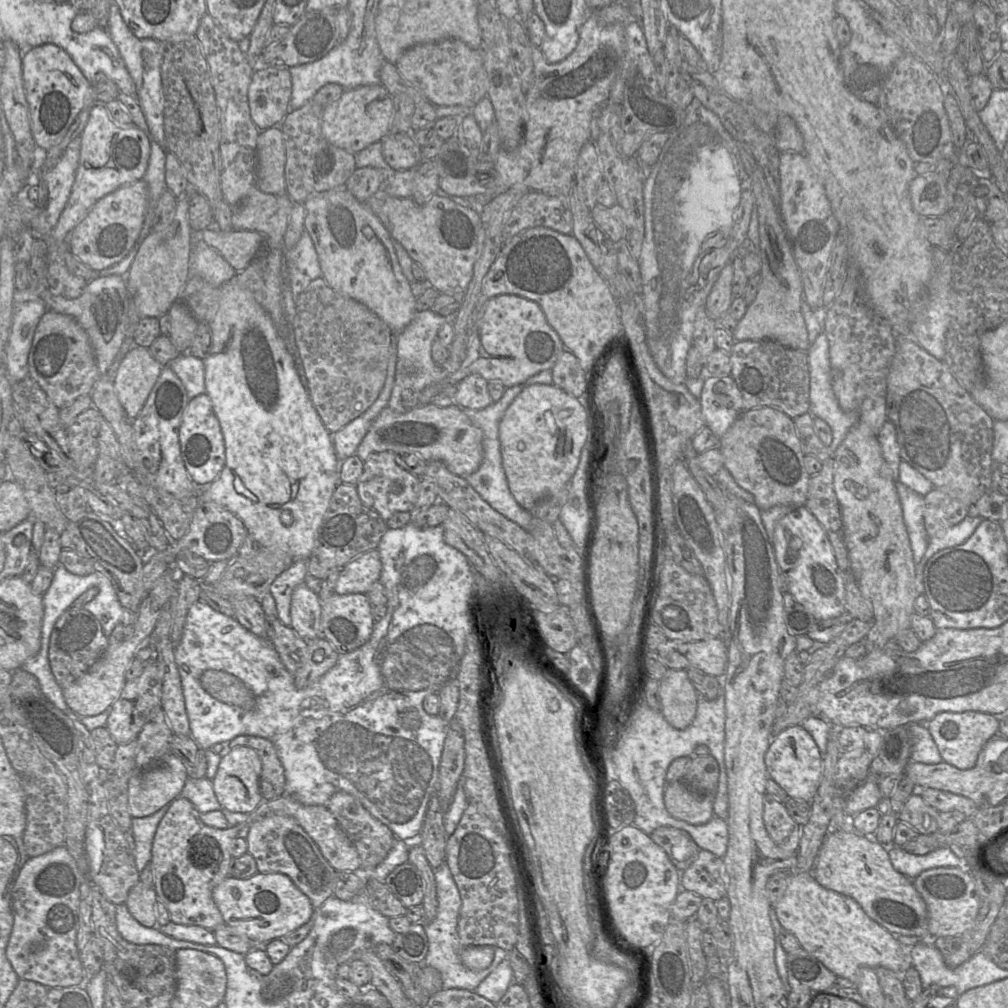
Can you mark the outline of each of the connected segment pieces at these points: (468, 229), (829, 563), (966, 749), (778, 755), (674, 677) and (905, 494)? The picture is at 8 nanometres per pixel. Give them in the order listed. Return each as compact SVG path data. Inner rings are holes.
M383 188L373 197L384 200L391 238L399 242L411 259L422 267L426 281L439 292L465 294L484 243L479 210L470 207L468 199L453 199L442 194L433 195L422 205L412 198L390 196Z
M805 507L794 508L776 524L772 539L775 559L788 583L788 590L817 621L836 618L845 612L843 577L828 536Z
M941 712L929 721L928 731L939 749L943 762L960 770L968 770L976 765L986 743L998 735L999 724L999 717L988 713Z
M802 725L788 727L772 738L765 754L765 765L768 777L777 782L789 798L812 801L822 778L823 755Z
M667 670L660 680L661 713L673 728L684 730L693 722L697 695L686 670Z
M896 481L895 486L902 507L903 520L909 536L913 559L917 564L924 556L929 543L924 524L924 496L900 481Z

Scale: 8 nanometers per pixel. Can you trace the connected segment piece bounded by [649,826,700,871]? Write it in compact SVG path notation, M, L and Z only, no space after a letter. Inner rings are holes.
M662 826L649 836L666 852L678 871L686 870L695 861L700 851L691 836L680 829Z

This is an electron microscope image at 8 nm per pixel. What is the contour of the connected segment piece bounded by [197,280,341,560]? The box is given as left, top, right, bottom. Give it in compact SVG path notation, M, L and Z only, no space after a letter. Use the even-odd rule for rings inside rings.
M230 280L221 286L218 309L209 322L211 329L211 346L204 361L205 393L209 396L213 410L219 421L225 443L226 461L223 470L207 488L197 494L199 502L214 502L232 512L244 522L248 534L250 534L261 546L270 550L277 550L292 557L293 560L308 559L311 555L319 526L328 508L329 501L339 482L341 462L338 459L332 437L325 428L313 403L308 390L303 387L297 372L294 359L286 349L283 340L279 336L273 322L256 301L253 294Z

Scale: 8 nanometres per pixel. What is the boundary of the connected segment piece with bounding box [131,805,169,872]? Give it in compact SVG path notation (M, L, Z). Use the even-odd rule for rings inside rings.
M169 805L146 817L132 818L131 827L135 840L133 856L137 870L140 872L151 861L153 839L159 822L165 815Z

